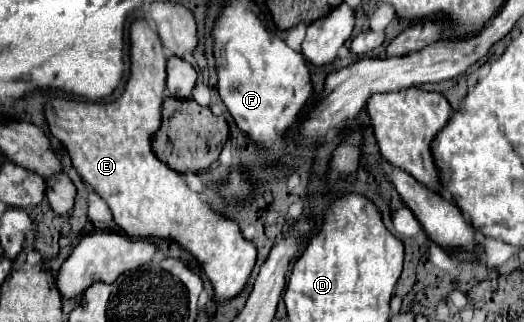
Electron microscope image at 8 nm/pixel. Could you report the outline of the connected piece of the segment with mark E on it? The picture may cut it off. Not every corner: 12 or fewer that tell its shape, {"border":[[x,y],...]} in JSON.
{"border":[[131,26],[111,102],[53,100],[47,122],[131,238],[187,250],[223,304],[257,248],[153,152],[167,54]]}

